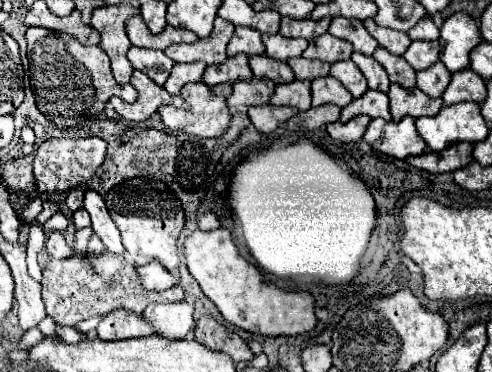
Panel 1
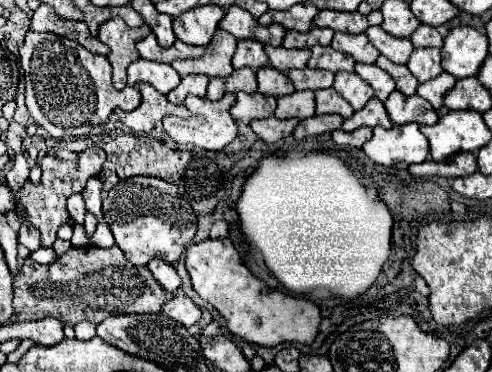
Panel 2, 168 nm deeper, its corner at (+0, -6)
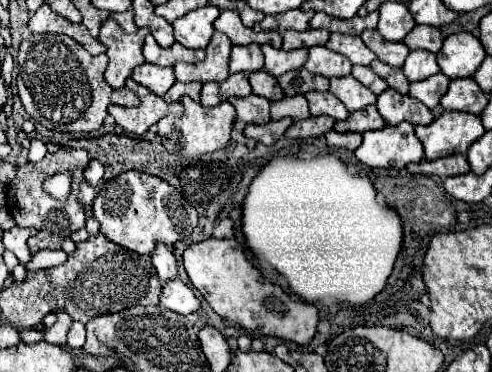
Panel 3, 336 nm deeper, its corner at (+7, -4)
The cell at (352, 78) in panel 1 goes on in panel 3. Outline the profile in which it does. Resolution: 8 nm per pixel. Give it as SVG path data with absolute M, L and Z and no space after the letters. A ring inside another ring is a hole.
M345 76L345 78L331 78L331 88L329 88L343 104L349 112L355 110L363 110L369 104L375 104L377 96L373 92L369 92L369 88L365 88L361 82L357 82L353 76Z

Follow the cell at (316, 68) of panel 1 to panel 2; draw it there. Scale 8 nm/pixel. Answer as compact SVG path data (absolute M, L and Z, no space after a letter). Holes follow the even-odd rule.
M288 70L286 72L296 90L318 90L318 88L330 88L334 82L334 74L330 70Z

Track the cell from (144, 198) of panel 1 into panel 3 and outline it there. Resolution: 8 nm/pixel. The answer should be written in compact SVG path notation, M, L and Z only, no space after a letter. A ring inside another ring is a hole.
M135 170L119 174L103 184L93 202L93 214L101 224L101 234L137 254L151 254L157 242L173 246L183 240L183 234L187 238L197 226L195 208L173 186L157 176Z

